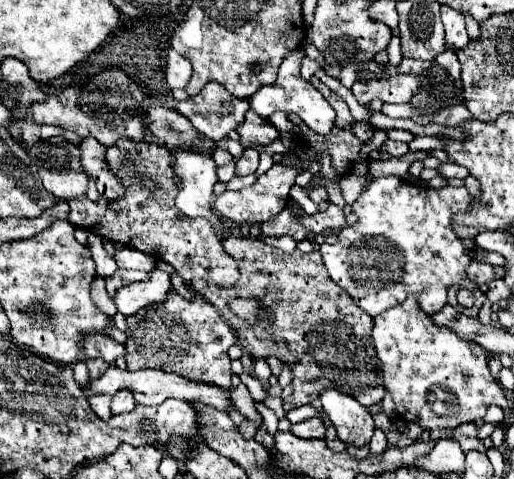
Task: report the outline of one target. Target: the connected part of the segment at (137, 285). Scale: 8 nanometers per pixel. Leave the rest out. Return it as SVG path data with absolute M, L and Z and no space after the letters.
M152 270L150 280L134 282L120 288L114 296L114 304L120 314L132 316L146 306L164 304L168 300L170 290L172 290L172 282L168 274L162 270Z

